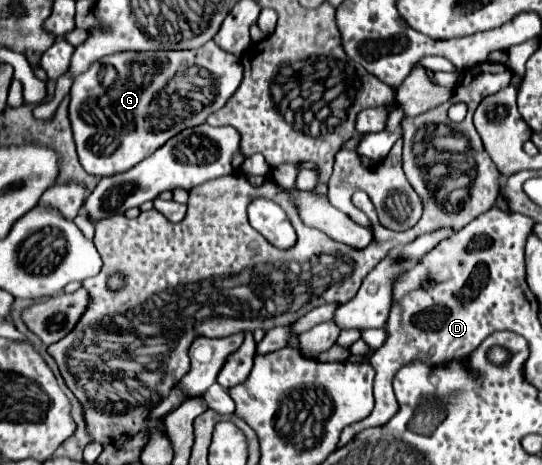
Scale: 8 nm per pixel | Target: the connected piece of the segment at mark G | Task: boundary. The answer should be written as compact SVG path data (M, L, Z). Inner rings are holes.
M212 40L208 44L204 44L202 48L198 50L158 50L158 52L120 52L120 54L112 54L108 58L102 58L98 62L94 62L90 66L88 72L80 74L74 84L72 84L72 90L70 90L70 122L72 122L72 130L74 130L74 140L76 140L76 150L78 150L78 156L80 156L80 164L84 166L84 170L92 176L98 176L98 178L104 178L104 176L114 176L114 174L120 174L120 172L126 172L130 168L134 168L138 162L142 162L144 158L148 158L154 150L158 150L166 140L170 140L172 136L176 136L178 132L182 132L184 128L194 128L198 124L204 124L206 118L210 114L214 114L216 110L220 110L228 98L238 90L242 82L242 64L240 64L240 58L230 54L230 52L224 52L220 46L216 46Z

